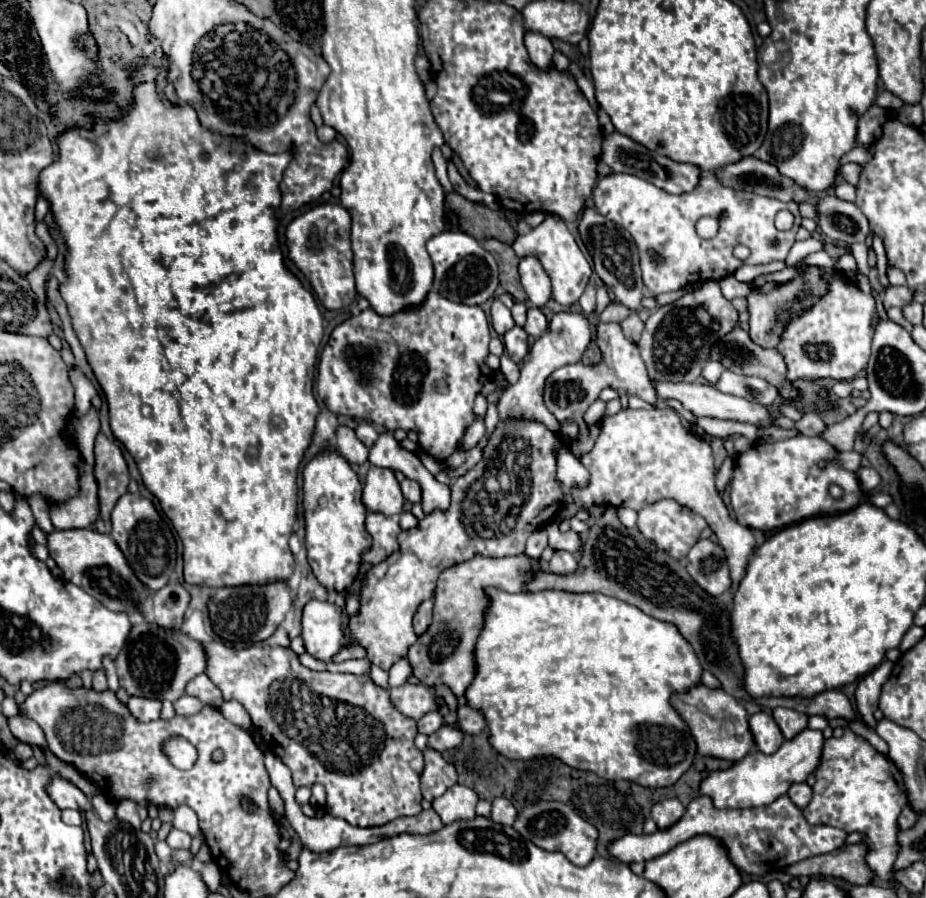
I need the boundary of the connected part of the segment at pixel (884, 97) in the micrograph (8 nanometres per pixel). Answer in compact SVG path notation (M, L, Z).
M885 90L885 92L881 92L881 94L877 96L875 104L877 104L877 106L881 106L881 108L885 108L885 110L893 110L893 112L895 112L895 110L899 110L899 108L903 106L903 102L901 102L895 94L891 94L891 92L887 92L887 90Z

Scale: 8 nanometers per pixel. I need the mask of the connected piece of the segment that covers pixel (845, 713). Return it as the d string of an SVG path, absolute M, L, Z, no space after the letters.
M607 508L605 514L591 526L589 530L589 536L591 536L591 542L587 542L583 546L583 558L579 562L579 570L577 574L571 574L571 576L557 576L557 574L551 574L551 572L537 572L533 582L529 584L529 590L531 592L539 592L539 590L565 590L565 592L601 592L605 596L615 596L627 604L633 604L637 608L641 608L645 614L657 618L657 620L665 620L665 622L671 622L675 624L681 634L691 642L691 646L695 648L699 660L701 660L701 666L711 672L715 678L719 678L719 682L723 684L723 690L731 696L735 696L737 700L743 700L743 702L755 702L759 706L765 706L765 708L777 708L777 706L785 706L785 708L793 708L797 712L803 712L803 714L823 714L827 718L839 718L843 716L845 720L851 720L855 718L853 714L853 708L847 700L847 696L839 690L825 690L817 696L811 696L811 698L787 698L787 696L769 696L769 698L751 698L747 692L745 692L745 668L743 668L743 662L739 658L739 650L737 650L737 644L735 644L735 638L731 636L731 608L729 608L729 602L727 598L713 598L709 596L701 586L695 584L695 580L689 576L689 572L685 570L683 562L671 558L669 554L663 554L663 550L659 550L651 540L643 538L643 534L639 534L637 528L631 528L631 536L629 536L629 530L619 522L617 518L617 512L615 508Z

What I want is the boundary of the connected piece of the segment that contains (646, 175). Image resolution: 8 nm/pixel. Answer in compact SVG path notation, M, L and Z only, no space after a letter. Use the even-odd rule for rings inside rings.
M611 132L603 138L603 152L601 152L601 160L613 170L613 172L625 172L625 174L633 174L639 176L651 184L655 184L657 188L669 192L669 194L683 194L683 192L691 192L697 182L699 182L699 168L693 164L679 164L671 158L663 158L661 154L655 154L651 150L647 150L643 144L633 142L629 136L619 134L619 132Z

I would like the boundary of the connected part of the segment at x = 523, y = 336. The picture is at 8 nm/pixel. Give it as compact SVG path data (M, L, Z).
M515 326L513 330L509 330L509 332L503 336L503 344L505 344L507 354L511 356L511 359L516 364L519 364L523 356L527 354L527 350L529 350L528 334L523 328Z

